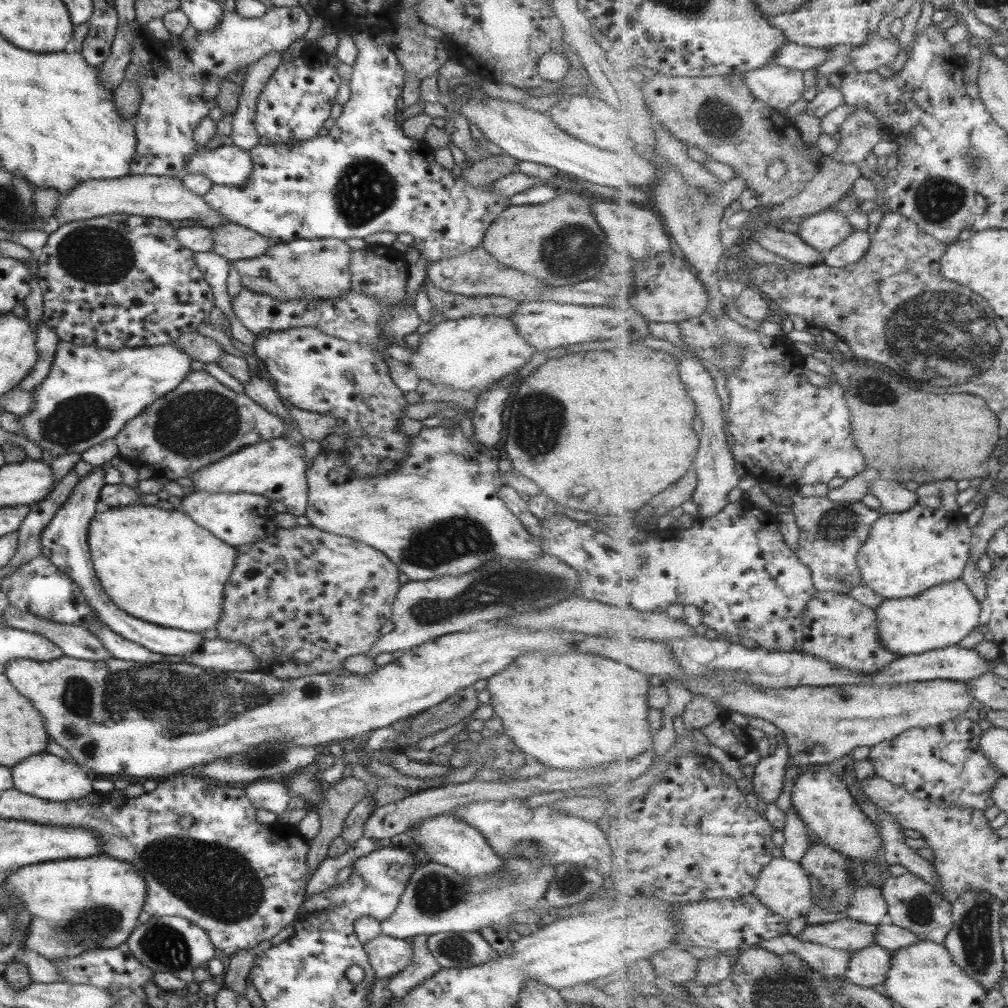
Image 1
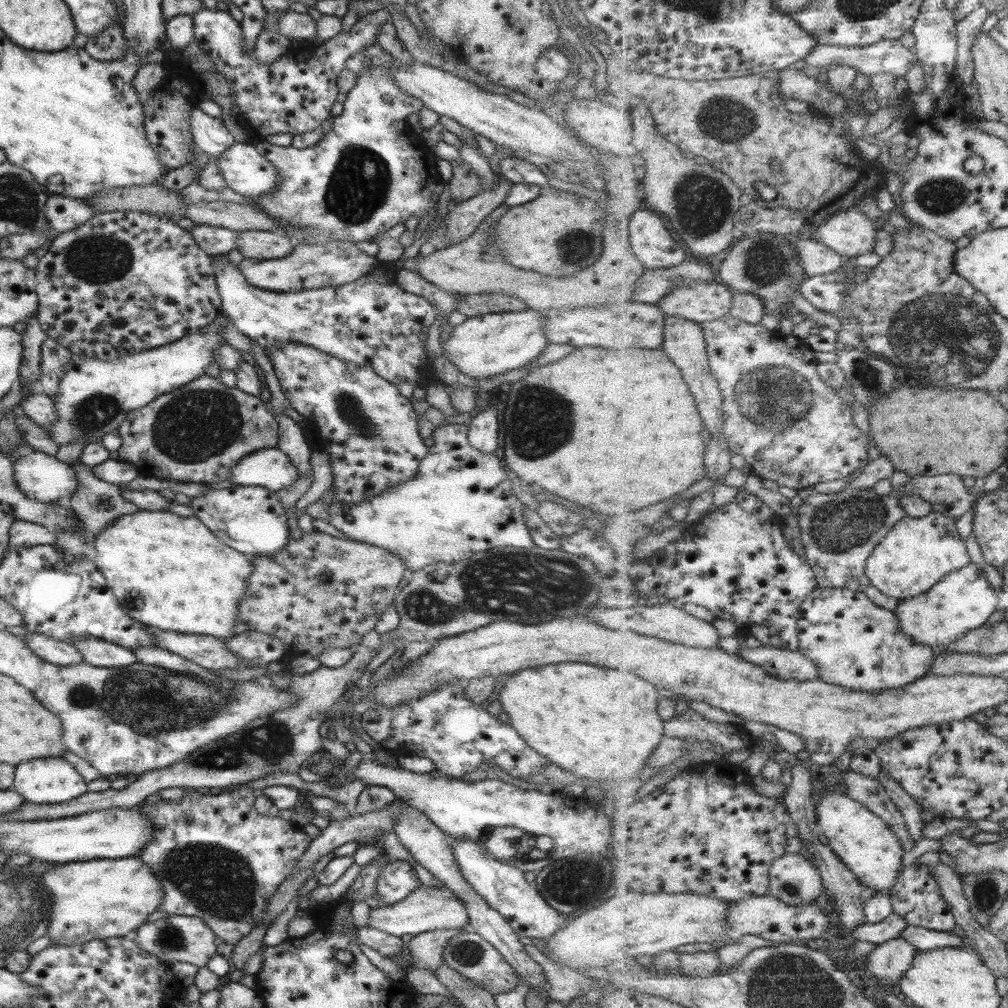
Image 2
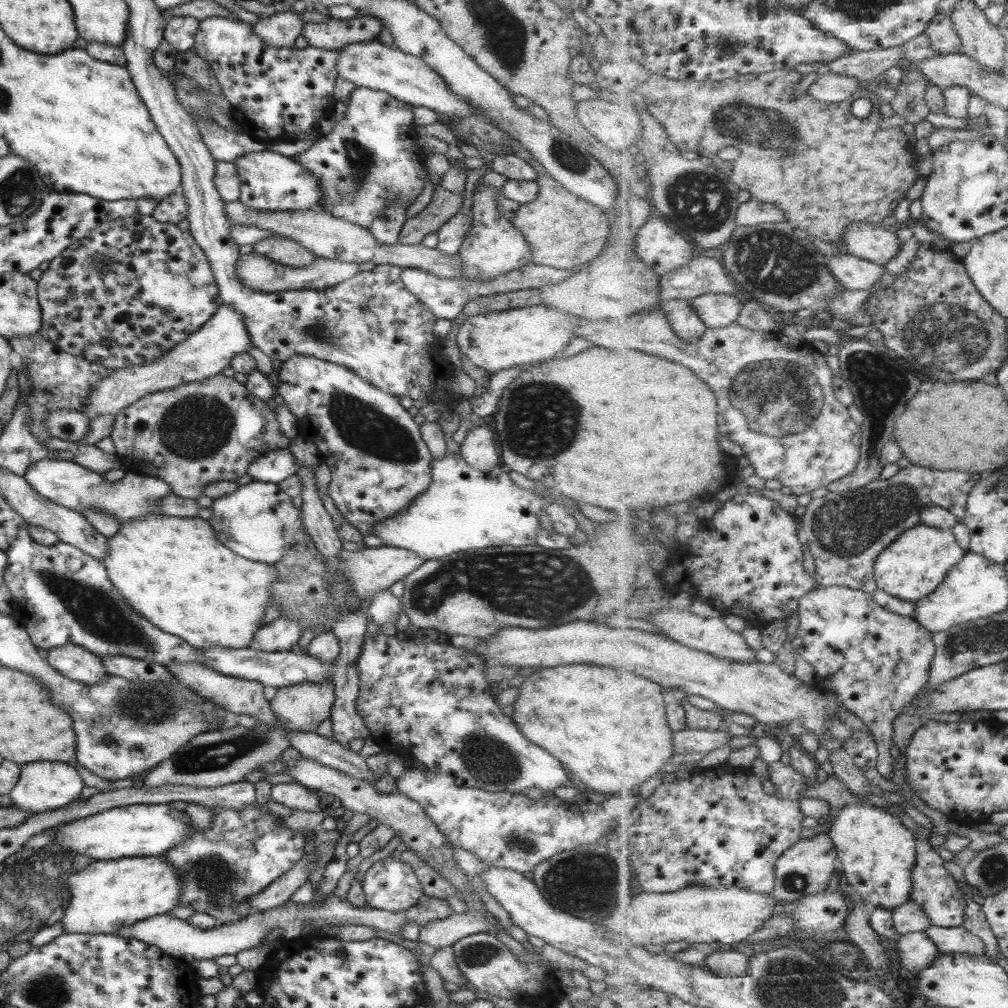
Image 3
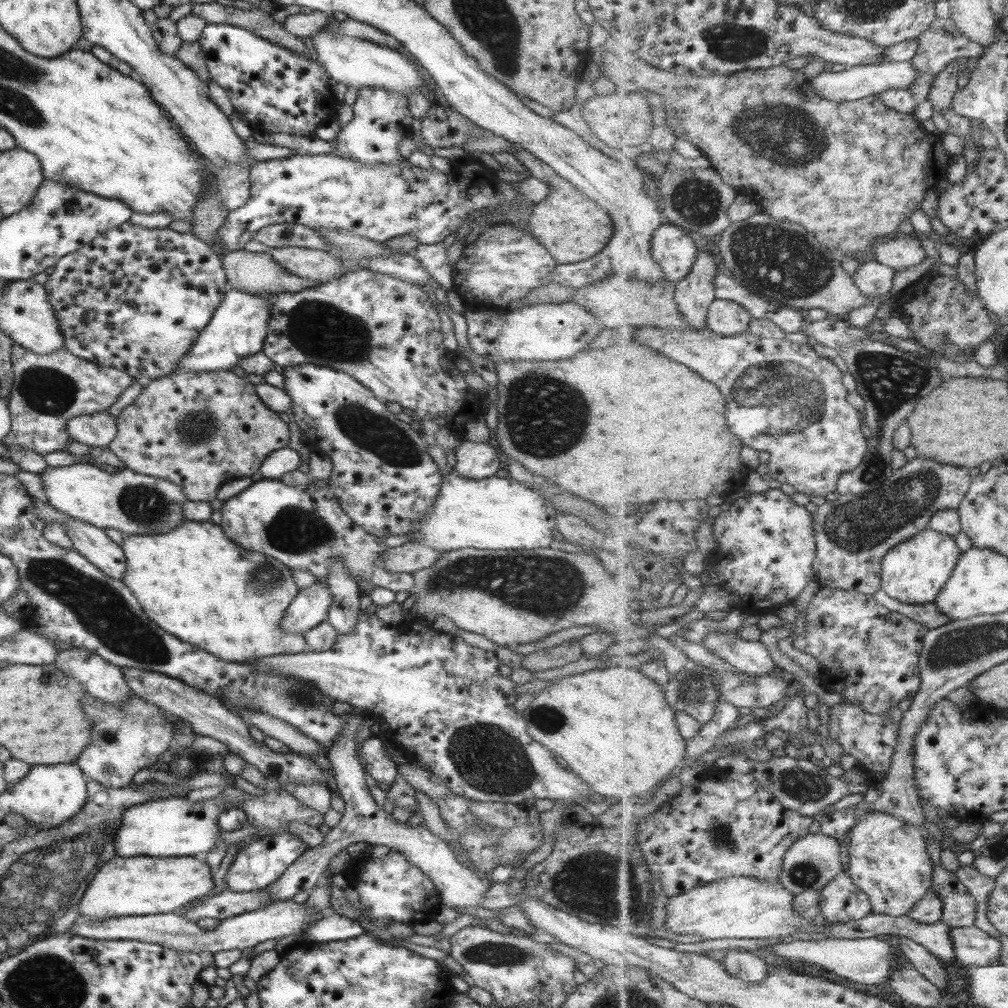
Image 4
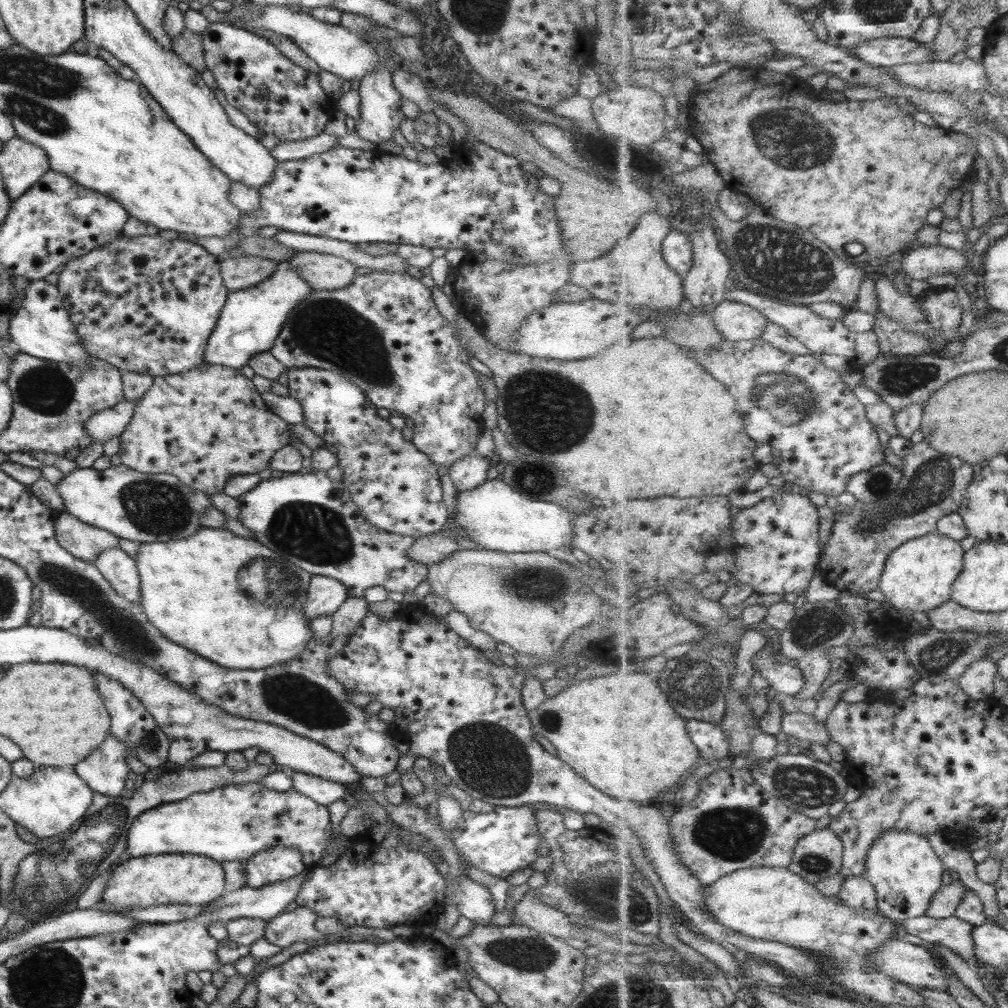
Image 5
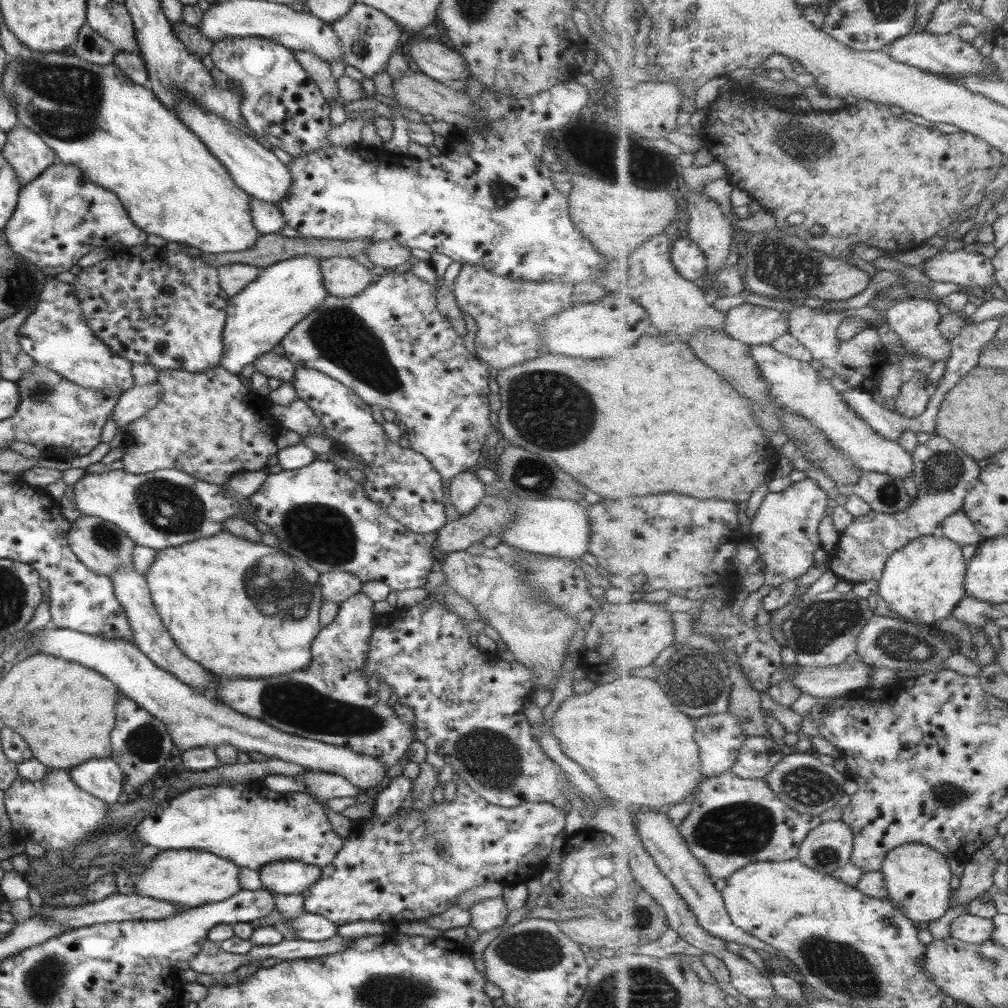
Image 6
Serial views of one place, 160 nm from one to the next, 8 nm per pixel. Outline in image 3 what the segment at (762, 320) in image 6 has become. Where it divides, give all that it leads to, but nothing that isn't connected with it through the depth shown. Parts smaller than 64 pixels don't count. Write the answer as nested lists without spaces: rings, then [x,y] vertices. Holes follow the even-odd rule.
[[[703,294],[692,299],[693,308],[709,329],[737,323],[743,304],[731,294]]]

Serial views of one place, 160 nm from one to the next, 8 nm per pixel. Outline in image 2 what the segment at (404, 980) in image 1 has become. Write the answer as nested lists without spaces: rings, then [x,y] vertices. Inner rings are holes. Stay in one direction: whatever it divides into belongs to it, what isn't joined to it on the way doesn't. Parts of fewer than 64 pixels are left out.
[[[466,924],[461,928],[444,928],[412,936],[405,944],[410,952],[410,960],[414,961],[415,967],[430,970],[435,975],[436,970],[442,966],[442,950],[446,940],[461,931],[471,932],[472,928]]]

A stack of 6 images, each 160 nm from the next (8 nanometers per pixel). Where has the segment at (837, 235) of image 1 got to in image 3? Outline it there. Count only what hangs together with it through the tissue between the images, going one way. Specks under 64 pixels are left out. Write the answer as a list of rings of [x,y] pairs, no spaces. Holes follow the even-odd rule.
[[[853,223],[846,228],[839,248],[842,252],[884,265],[899,254],[901,243],[894,229],[885,230],[881,225],[871,223]]]

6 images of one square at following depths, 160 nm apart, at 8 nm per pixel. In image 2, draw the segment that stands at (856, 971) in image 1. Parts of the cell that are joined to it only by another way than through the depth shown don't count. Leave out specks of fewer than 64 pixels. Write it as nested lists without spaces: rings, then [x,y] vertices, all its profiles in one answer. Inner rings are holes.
[[[905,938],[884,942],[867,955],[866,972],[885,984],[898,983],[912,967],[917,951]]]

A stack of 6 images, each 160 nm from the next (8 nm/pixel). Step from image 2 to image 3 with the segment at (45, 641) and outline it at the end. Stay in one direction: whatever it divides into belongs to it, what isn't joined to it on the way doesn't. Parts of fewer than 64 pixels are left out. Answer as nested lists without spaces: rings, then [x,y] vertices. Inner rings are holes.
[[[74,644],[47,649],[46,662],[67,680],[83,686],[95,686],[107,675],[96,655]]]

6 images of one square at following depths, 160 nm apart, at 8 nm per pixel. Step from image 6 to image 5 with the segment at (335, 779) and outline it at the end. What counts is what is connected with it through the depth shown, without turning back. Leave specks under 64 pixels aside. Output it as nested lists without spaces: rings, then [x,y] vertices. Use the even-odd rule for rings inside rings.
[[[292,772],[290,774],[292,788],[306,796],[309,800],[327,806],[343,795],[343,785],[337,782],[323,780],[318,776]]]

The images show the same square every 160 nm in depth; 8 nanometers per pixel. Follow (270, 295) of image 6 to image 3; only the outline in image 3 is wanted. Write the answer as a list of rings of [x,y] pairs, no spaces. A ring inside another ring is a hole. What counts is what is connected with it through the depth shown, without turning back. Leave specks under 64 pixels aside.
[[[221,304],[209,320],[206,320],[195,332],[186,336],[185,340],[162,354],[159,359],[149,361],[144,365],[110,369],[86,396],[80,413],[89,420],[105,416],[105,414],[115,417],[121,410],[147,394],[219,374],[221,369],[228,366],[228,360],[235,353],[246,352],[249,345],[251,345],[249,335],[244,329],[241,315]]]

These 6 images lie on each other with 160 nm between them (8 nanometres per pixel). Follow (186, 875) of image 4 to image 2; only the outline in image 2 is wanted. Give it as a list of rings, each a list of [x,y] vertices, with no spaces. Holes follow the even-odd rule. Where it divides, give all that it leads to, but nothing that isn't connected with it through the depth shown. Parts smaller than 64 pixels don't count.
[[[136,856],[55,865],[40,876],[39,884],[48,891],[51,901],[47,914],[48,941],[63,946],[121,938],[145,923],[163,896],[162,886]]]

